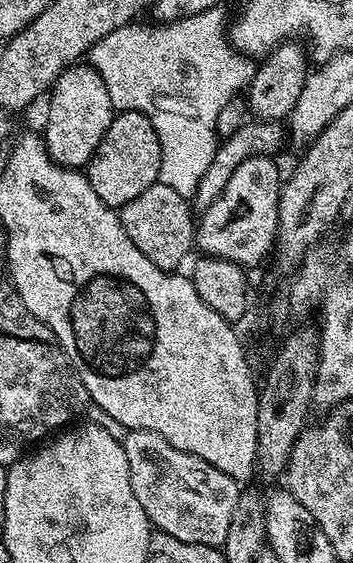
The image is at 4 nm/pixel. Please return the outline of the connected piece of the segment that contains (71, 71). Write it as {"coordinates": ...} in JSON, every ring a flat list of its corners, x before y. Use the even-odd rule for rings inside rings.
{"coordinates":[[90,63,69,65,51,86,46,101,47,130,42,130,41,136,47,143,47,154,66,169,82,170,111,126,113,110,105,79]]}

